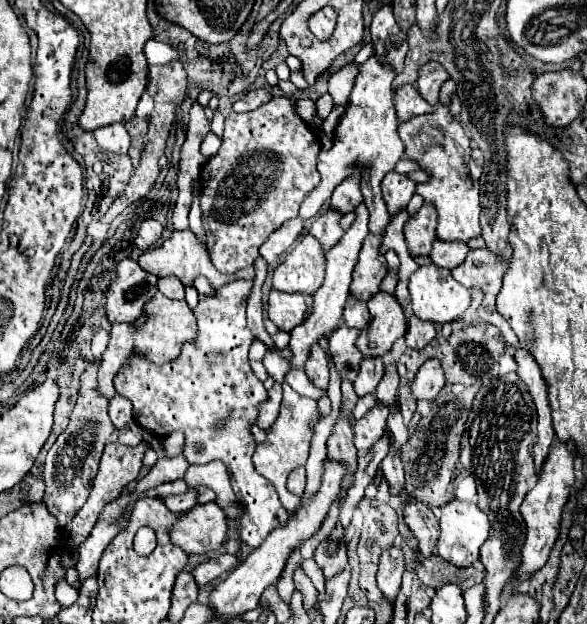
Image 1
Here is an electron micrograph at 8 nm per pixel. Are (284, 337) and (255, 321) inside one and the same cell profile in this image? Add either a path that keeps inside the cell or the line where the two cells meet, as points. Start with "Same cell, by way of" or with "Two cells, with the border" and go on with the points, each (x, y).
Two cells, with the border (265, 319), (264, 326), (266, 327), (268, 334), (270, 334), (270, 336), (272, 337), (272, 340), (275, 342), (277, 349)

